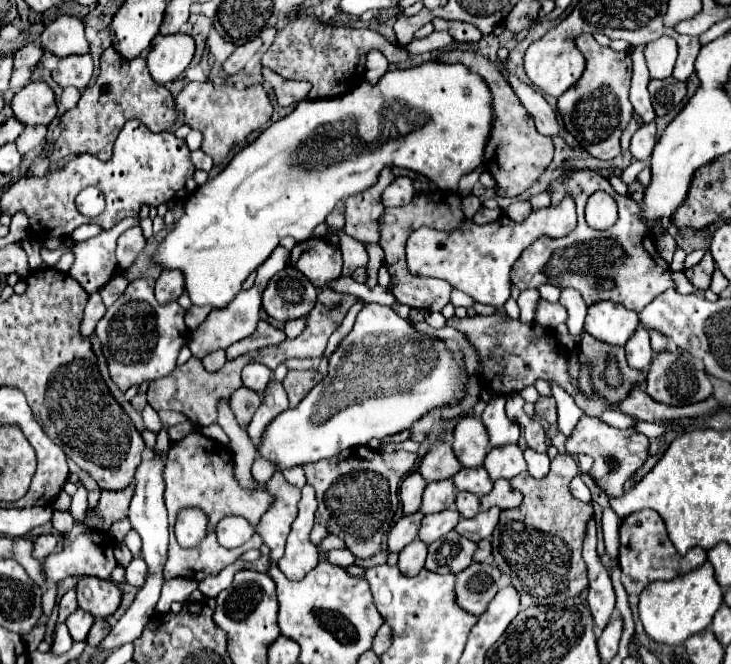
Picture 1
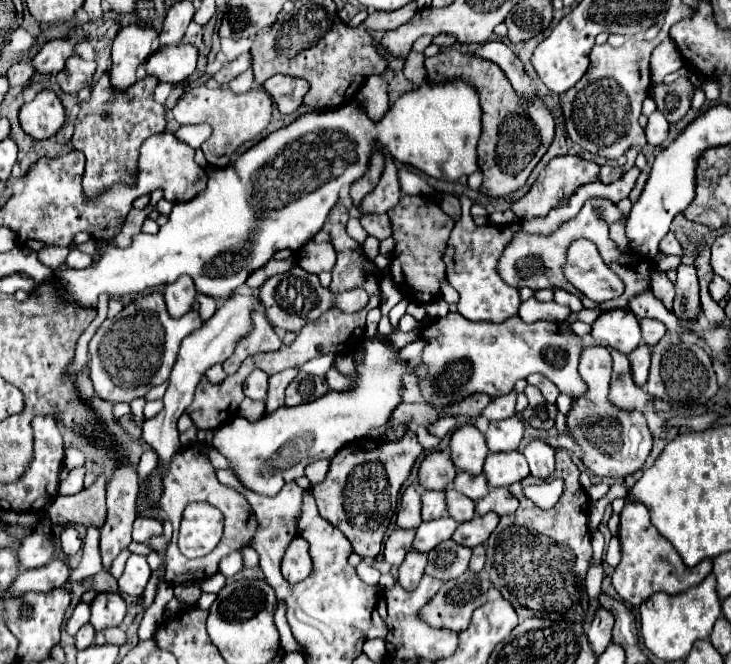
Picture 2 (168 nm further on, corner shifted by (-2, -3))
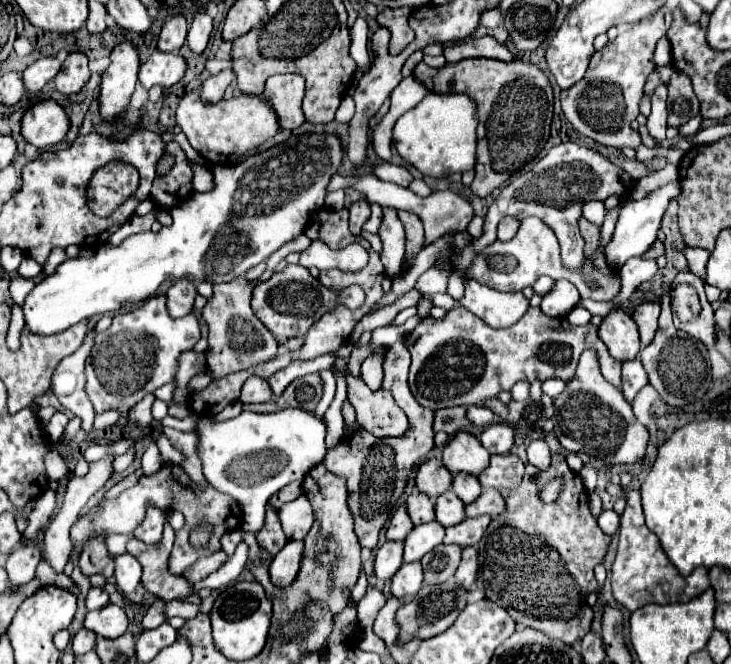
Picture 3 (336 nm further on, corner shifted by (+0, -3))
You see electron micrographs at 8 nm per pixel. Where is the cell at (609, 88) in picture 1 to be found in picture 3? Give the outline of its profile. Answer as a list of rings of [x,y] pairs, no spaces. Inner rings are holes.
[[[663,6],[653,14],[653,18],[643,18],[641,22],[633,24],[631,30],[619,34],[605,48],[595,52],[583,80],[561,92],[563,114],[577,132],[593,138],[597,144],[615,146],[615,148],[623,146],[637,148],[641,144],[639,132],[631,130],[629,124],[639,114],[643,86],[647,82],[647,76],[655,68],[653,62],[655,44],[667,32],[661,30],[661,24],[665,22],[663,20],[665,12],[667,8]]]

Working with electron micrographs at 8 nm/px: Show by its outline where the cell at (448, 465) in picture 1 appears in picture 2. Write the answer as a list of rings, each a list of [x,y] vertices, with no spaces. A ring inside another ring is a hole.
[[[431,452],[419,466],[419,482],[425,490],[445,490],[457,476],[457,468],[447,452]]]

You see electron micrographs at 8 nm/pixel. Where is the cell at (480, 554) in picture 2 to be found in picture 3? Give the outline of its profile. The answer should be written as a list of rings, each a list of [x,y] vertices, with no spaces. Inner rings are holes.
[[[463,548],[461,564],[455,572],[455,580],[459,586],[469,590],[471,584],[475,582],[475,576],[477,576],[477,548]]]

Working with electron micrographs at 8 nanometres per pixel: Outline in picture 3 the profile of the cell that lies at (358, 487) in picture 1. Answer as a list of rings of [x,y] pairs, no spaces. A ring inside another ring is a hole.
[[[395,342],[393,346],[387,348],[387,354],[385,354],[385,362],[383,362],[383,384],[381,388],[383,390],[389,390],[393,396],[395,396],[395,402],[403,408],[403,412],[407,416],[411,416],[409,420],[409,428],[403,436],[397,436],[397,438],[375,438],[371,436],[365,428],[359,428],[355,432],[355,436],[349,436],[349,438],[343,438],[339,442],[339,446],[327,450],[327,456],[323,458],[323,464],[327,466],[329,472],[333,474],[343,474],[347,478],[347,488],[349,488],[349,506],[351,506],[351,512],[353,512],[353,518],[355,518],[355,532],[357,532],[357,538],[359,538],[359,544],[361,546],[367,546],[367,548],[375,548],[377,546],[377,538],[379,538],[379,530],[383,528],[383,524],[387,522],[393,506],[397,504],[399,496],[403,494],[405,490],[405,484],[407,484],[407,478],[413,470],[413,466],[417,462],[421,462],[433,448],[433,436],[435,436],[435,430],[433,430],[433,420],[435,420],[435,412],[433,410],[427,410],[423,406],[419,406],[419,402],[413,398],[411,390],[409,390],[409,384],[407,384],[407,366],[409,366],[409,354],[407,354],[407,348],[403,346],[403,342]]]

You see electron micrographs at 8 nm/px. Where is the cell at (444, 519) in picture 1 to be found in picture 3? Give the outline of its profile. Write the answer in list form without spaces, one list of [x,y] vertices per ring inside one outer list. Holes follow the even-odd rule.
[[[427,522],[427,524],[419,524],[415,526],[409,536],[405,538],[405,562],[417,562],[421,560],[427,552],[431,552],[435,546],[439,546],[443,542],[445,536],[445,528],[439,526],[439,522]]]

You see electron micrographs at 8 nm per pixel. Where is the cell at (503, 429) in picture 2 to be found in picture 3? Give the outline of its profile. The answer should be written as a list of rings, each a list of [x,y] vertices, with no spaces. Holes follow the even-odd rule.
[[[505,422],[491,424],[483,430],[481,434],[481,444],[491,452],[491,454],[507,454],[513,446],[513,428],[507,426]]]

